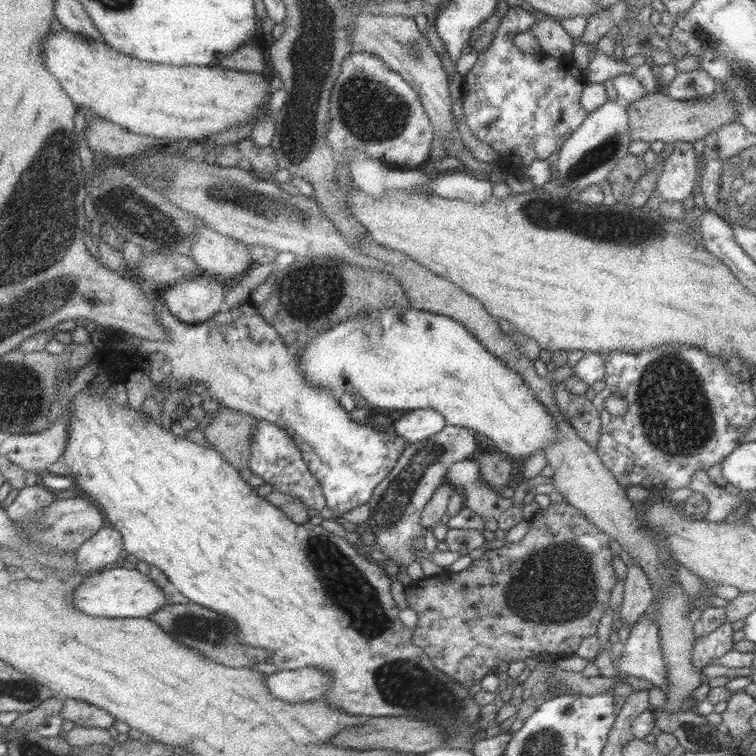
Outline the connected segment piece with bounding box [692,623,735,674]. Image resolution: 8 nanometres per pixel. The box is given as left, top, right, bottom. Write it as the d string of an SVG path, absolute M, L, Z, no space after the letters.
M725 623L705 637L696 637L694 639L694 649L692 649L692 666L698 668L697 670L701 674L702 668L712 664L712 660L716 660L730 650L734 650L732 638L734 632L732 623Z

